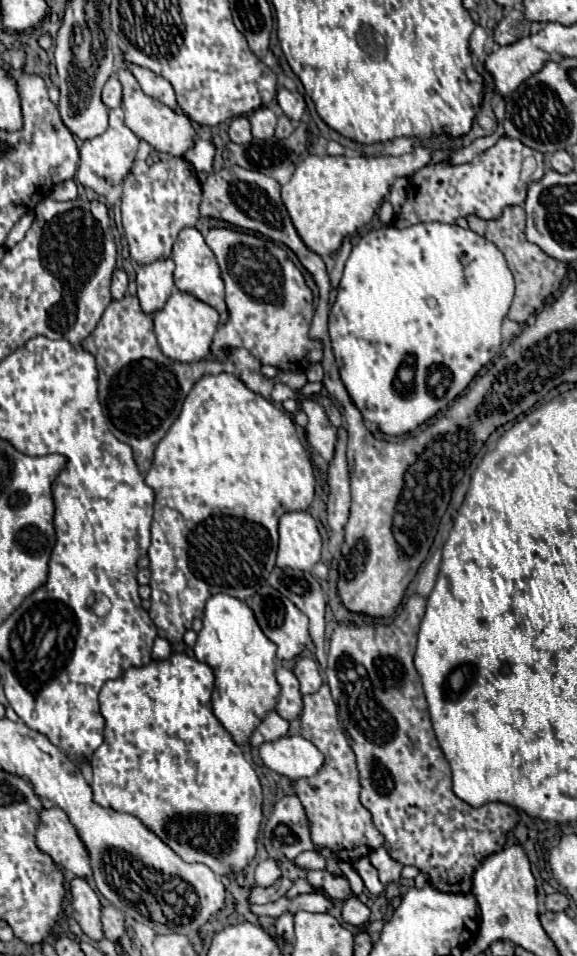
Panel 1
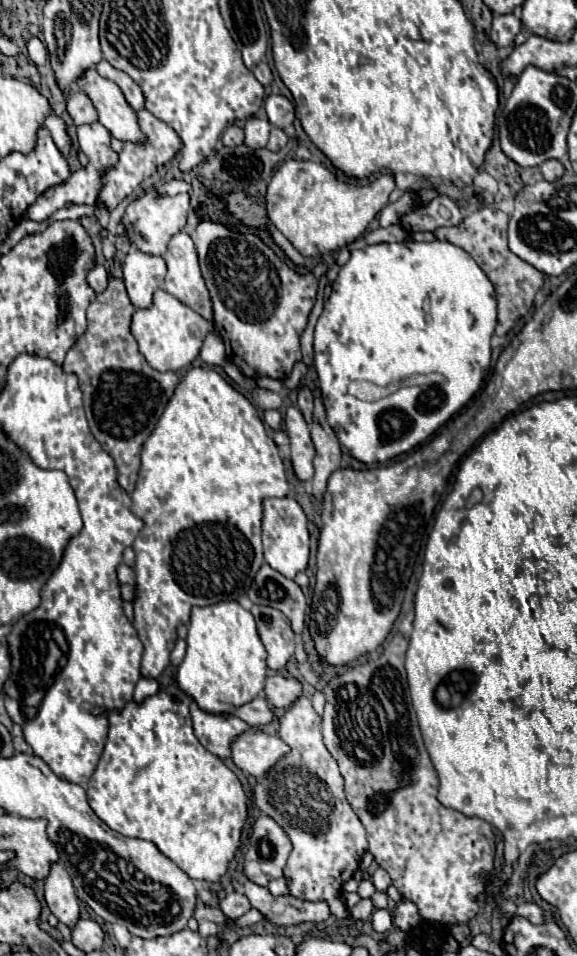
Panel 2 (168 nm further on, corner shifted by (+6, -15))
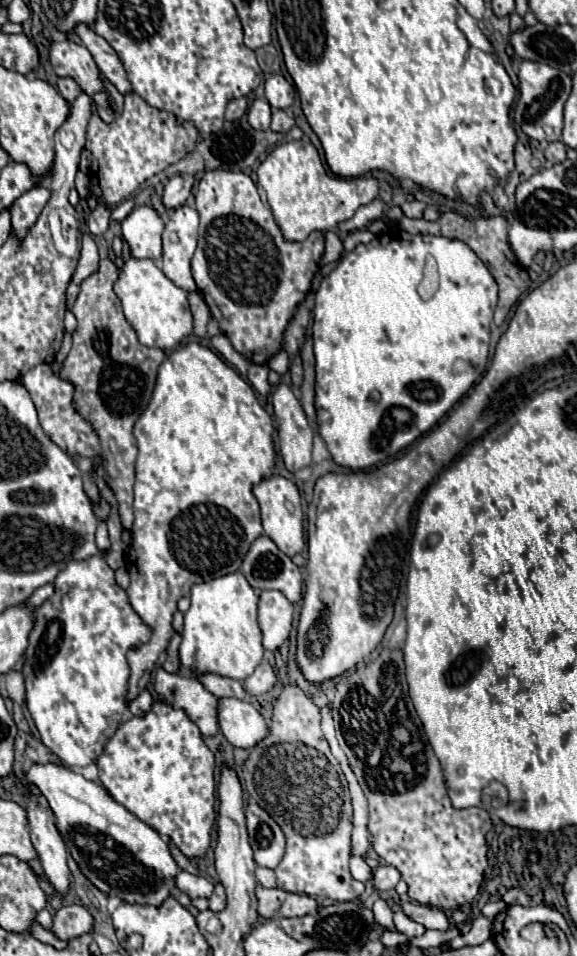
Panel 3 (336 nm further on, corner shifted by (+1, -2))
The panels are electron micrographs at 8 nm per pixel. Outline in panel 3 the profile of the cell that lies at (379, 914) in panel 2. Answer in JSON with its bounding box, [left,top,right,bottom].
[395,912,425,938]

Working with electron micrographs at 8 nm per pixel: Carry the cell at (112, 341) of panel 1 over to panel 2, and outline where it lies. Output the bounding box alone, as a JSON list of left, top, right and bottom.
[62,279,180,493]

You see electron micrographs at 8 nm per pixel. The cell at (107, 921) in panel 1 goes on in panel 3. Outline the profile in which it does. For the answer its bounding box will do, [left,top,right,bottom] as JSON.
[51,906,93,940]

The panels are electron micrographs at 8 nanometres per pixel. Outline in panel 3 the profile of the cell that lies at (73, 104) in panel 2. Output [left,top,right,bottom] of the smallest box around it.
[57,78,81,102]

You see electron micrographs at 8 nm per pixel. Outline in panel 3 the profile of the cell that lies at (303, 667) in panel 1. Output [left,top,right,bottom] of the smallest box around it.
[243,662,277,696]

